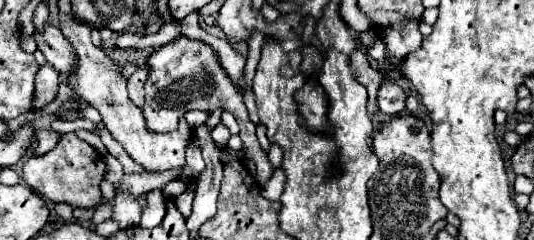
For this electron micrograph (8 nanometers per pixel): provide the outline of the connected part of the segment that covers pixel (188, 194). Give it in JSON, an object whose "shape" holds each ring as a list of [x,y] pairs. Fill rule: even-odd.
{"shape":[[[188,188],[184,194],[176,196],[176,206],[178,206],[178,210],[184,214],[184,218],[190,216],[190,210],[192,210],[192,198],[194,198],[194,190],[192,190],[192,188]]]}

